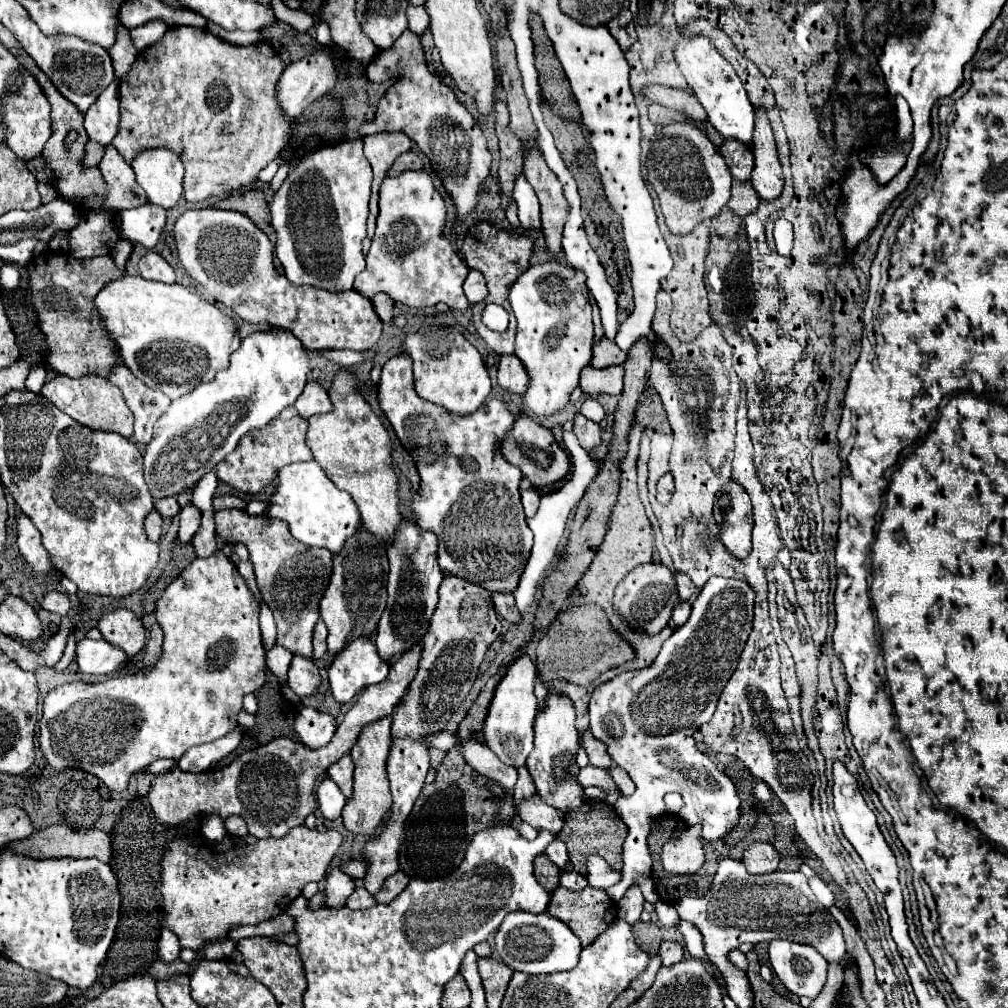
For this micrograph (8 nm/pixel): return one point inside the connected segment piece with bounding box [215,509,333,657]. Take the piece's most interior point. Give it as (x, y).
(292, 577)

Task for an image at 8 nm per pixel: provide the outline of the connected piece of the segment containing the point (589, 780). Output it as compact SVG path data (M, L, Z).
M587 765L587 767L581 769L581 773L577 775L577 779L579 779L581 783L585 783L585 787L593 785L593 787L603 789L603 791L607 793L607 803L609 803L609 805L615 805L617 797L621 795L617 783L613 781L613 777L611 777L605 769L597 769L597 767Z

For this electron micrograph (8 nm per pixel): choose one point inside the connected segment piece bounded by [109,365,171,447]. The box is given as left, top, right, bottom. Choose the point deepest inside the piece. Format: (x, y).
(147, 404)

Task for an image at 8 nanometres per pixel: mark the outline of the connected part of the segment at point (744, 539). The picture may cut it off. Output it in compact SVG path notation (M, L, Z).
M735 481L723 485L715 499L713 517L721 529L725 551L737 559L747 559L751 553L753 513L749 495Z

